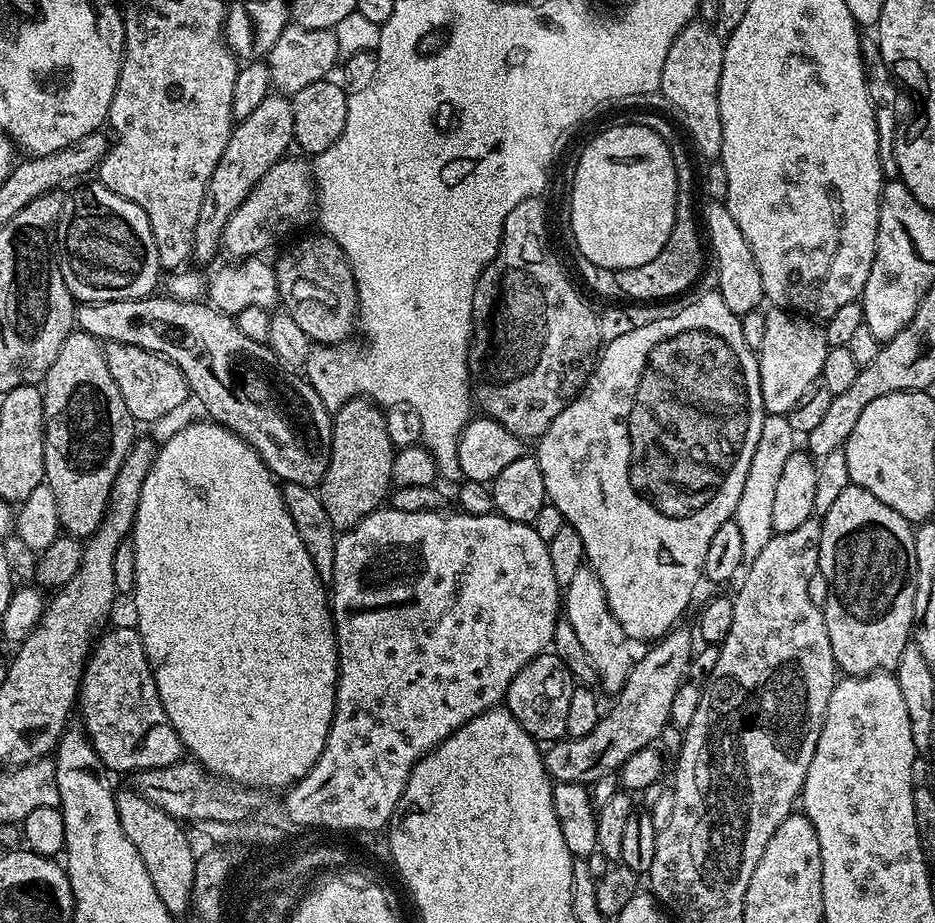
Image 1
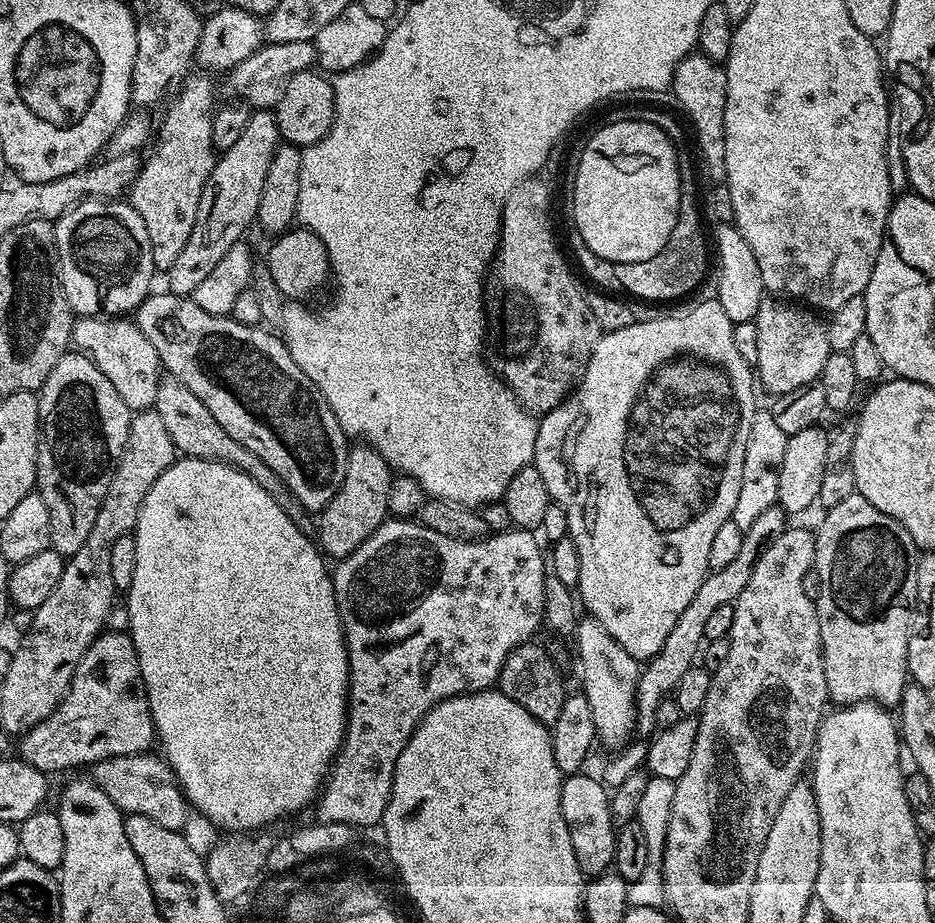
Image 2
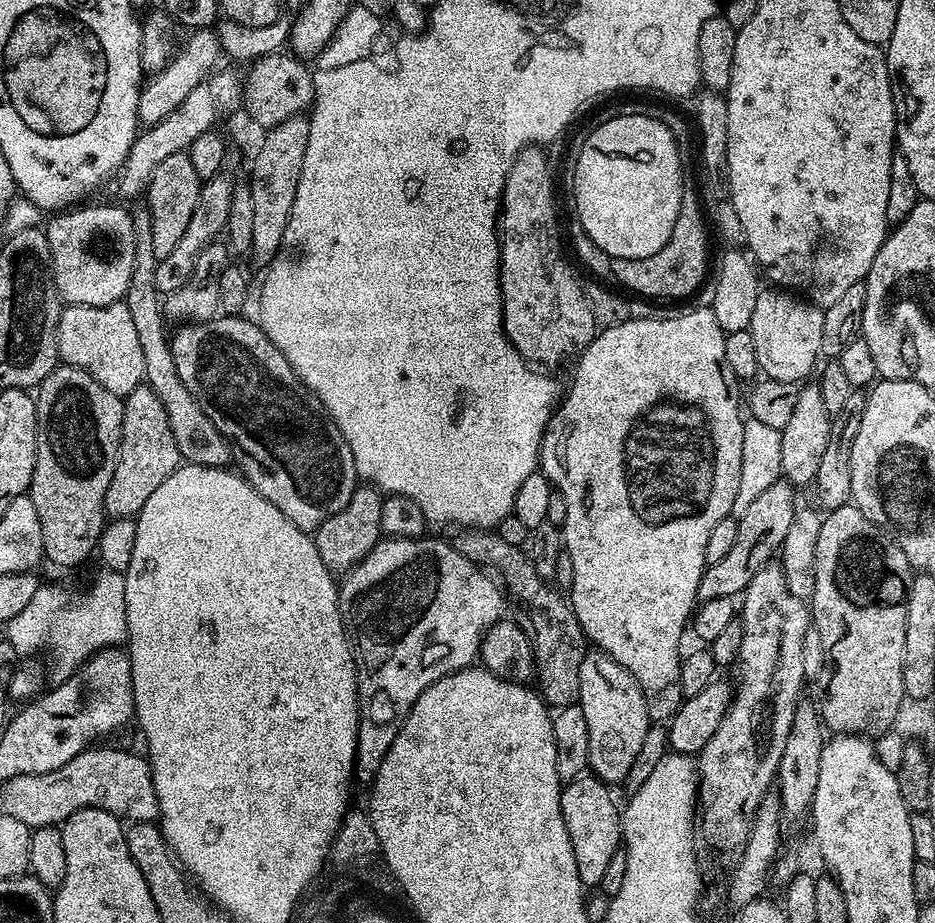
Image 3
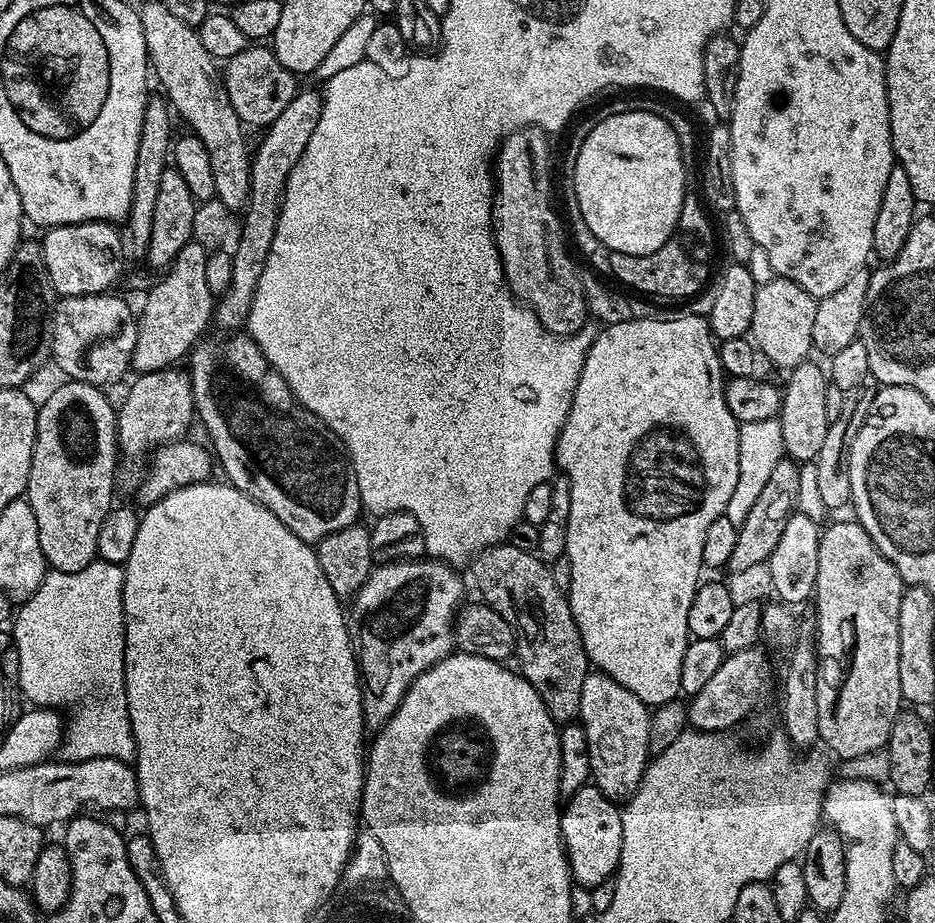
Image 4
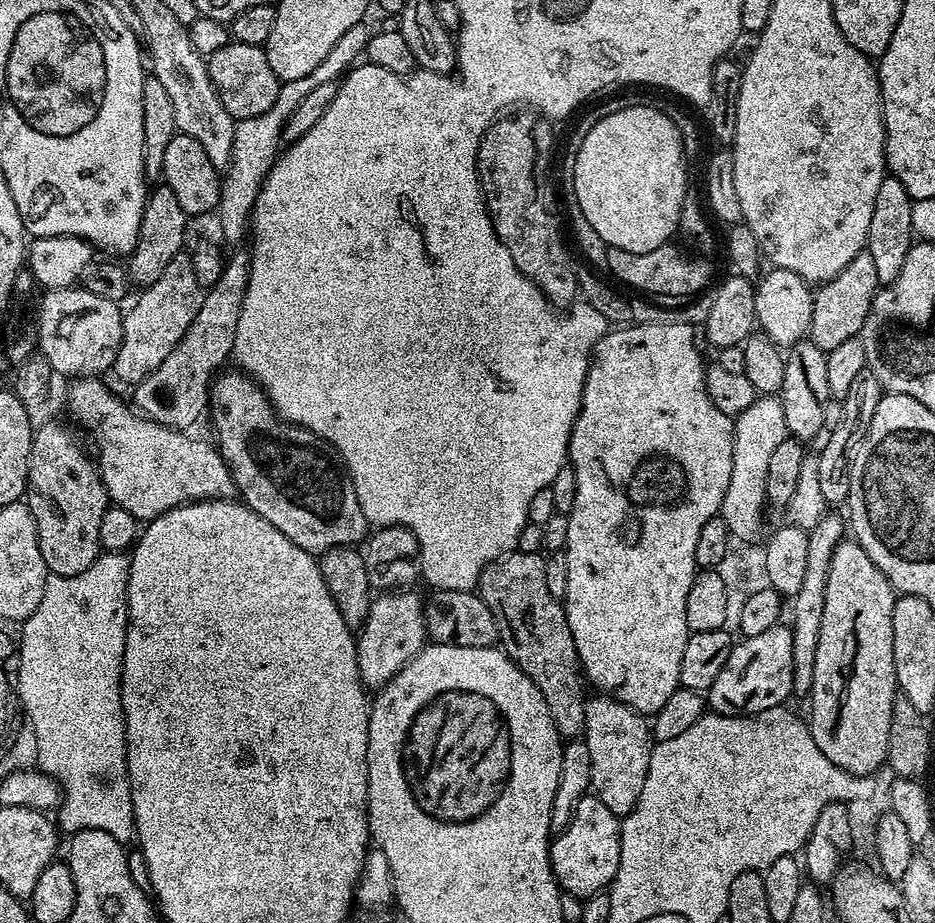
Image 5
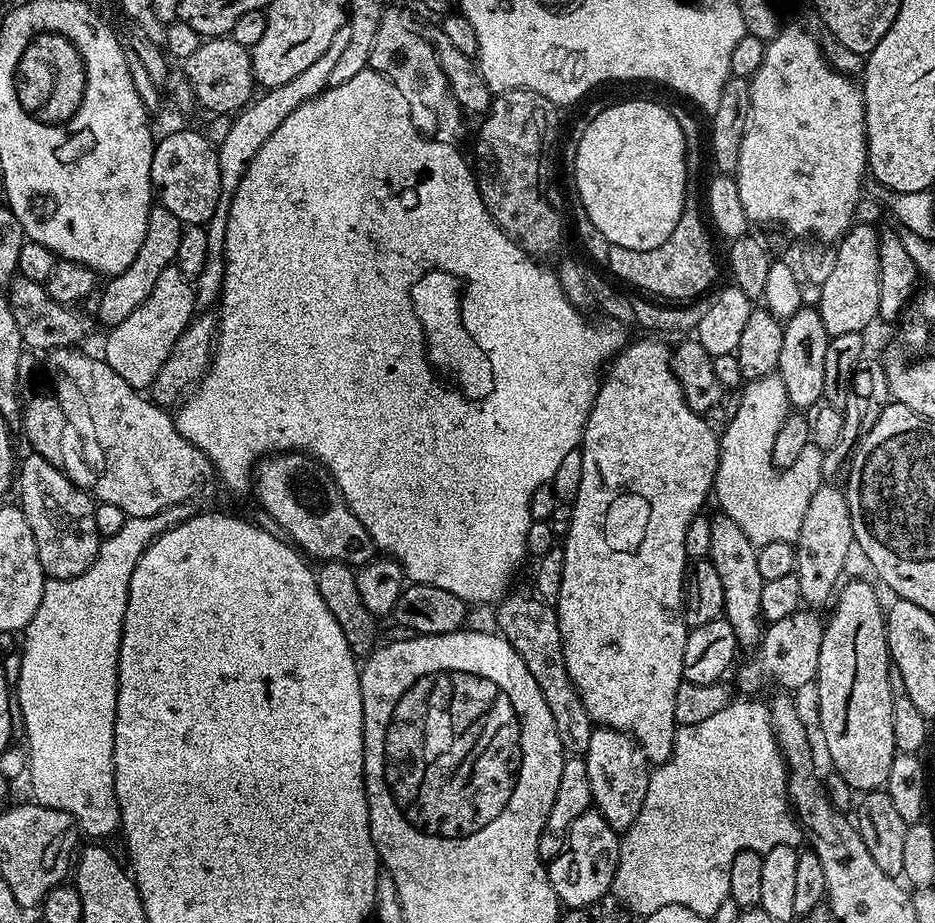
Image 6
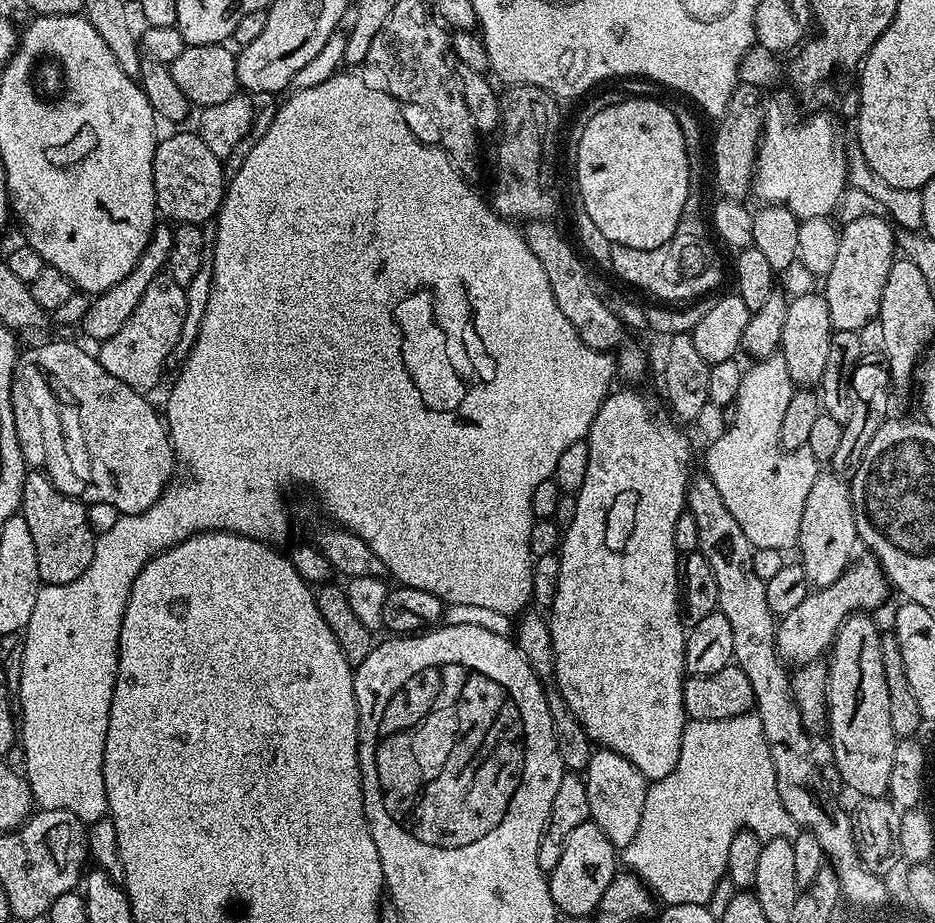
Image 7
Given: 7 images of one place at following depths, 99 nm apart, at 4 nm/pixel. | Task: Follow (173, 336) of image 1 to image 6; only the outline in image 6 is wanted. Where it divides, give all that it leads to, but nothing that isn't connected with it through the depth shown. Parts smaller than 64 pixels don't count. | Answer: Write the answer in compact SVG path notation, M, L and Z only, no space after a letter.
M302 452L269 454L254 469L255 488L261 506L277 524L275 527L309 557L317 556L320 562L337 560L353 566L369 564L374 559L374 545L366 534L366 526L354 518L334 478L319 460Z

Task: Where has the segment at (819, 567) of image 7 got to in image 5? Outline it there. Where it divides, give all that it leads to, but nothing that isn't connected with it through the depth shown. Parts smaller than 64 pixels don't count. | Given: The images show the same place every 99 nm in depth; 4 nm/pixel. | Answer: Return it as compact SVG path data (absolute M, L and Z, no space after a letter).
M825 514L808 532L808 565L806 579L798 589L798 594L791 597L790 616L792 612L792 641L794 642L794 666L792 667L793 693L811 693L814 678L814 658L818 654L818 634L822 630L822 610L826 610L826 578L830 570L830 558L834 558L834 550L845 539L846 524L843 519L832 514Z

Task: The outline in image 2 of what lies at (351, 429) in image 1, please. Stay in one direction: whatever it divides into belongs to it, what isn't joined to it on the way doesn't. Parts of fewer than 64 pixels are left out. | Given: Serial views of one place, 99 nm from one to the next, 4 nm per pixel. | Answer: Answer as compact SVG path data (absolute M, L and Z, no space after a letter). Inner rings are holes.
M356 446L349 451L346 462L346 474L342 478L342 486L330 498L325 508L318 513L320 519L319 547L325 557L339 562L349 556L370 538L370 534L389 519L388 503L390 502L390 486L394 479L393 469L372 448ZM360 447L360 448L356 448Z

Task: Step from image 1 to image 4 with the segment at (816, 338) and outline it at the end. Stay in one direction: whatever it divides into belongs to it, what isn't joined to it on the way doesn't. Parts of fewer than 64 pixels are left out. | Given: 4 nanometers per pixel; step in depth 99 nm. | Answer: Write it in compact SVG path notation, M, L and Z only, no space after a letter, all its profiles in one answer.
M771 279L765 284L763 281L754 294L754 318L750 336L763 359L765 356L770 363L777 364L783 370L791 370L803 360L809 359L813 351L814 314L818 300L794 282Z

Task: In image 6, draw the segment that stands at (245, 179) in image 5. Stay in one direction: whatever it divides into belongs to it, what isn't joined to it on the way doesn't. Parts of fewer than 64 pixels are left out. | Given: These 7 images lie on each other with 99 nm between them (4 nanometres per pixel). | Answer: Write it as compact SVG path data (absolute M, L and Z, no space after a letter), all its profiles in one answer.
M348 23L338 28L337 33L333 35L333 41L323 51L322 57L317 62L302 70L297 77L290 79L289 82L282 86L267 89L262 98L257 97L251 101L244 109L241 109L231 121L228 134L217 147L217 156L219 158L219 184L220 194L218 205L214 208L214 214L208 219L207 246L212 248L216 244L216 252L220 252L220 275L225 276L225 236L226 224L229 222L230 204L233 200L238 183L242 180L246 166L253 160L261 146L266 142L270 135L278 130L282 124L298 108L310 99L315 99L324 89L328 87L331 71L334 70L335 63L338 62L339 56L346 50L347 43L350 42L351 29Z

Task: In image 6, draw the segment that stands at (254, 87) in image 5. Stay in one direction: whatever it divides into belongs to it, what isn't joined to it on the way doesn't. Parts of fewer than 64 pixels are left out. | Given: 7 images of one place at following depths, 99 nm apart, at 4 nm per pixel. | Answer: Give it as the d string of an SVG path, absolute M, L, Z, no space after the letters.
M231 35L201 39L198 50L194 50L190 58L183 60L182 71L188 77L195 103L209 108L212 114L236 114L253 99L252 88L256 84L256 76L252 73L252 53L249 49L238 46L238 42L234 42Z

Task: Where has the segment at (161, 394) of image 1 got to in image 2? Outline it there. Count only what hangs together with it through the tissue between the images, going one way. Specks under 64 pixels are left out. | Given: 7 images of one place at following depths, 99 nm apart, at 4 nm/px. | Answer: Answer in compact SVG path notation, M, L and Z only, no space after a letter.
M82 316L73 323L71 343L84 355L89 356L110 378L114 390L122 394L122 402L133 413L151 409L158 394L162 379L160 355L150 346L150 338L131 319L109 318L107 316Z

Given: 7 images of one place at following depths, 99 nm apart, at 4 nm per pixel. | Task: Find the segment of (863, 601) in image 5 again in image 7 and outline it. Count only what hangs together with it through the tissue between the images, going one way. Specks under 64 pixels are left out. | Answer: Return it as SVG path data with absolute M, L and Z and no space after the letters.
M853 614L841 624L832 642L828 666L828 726L826 736L832 739L831 763L838 766L838 773L845 789L853 788L857 797L887 797L890 786L890 770L894 767L894 750L897 736L890 726L890 690L886 690L886 670L882 666L882 632L876 629L873 617Z

